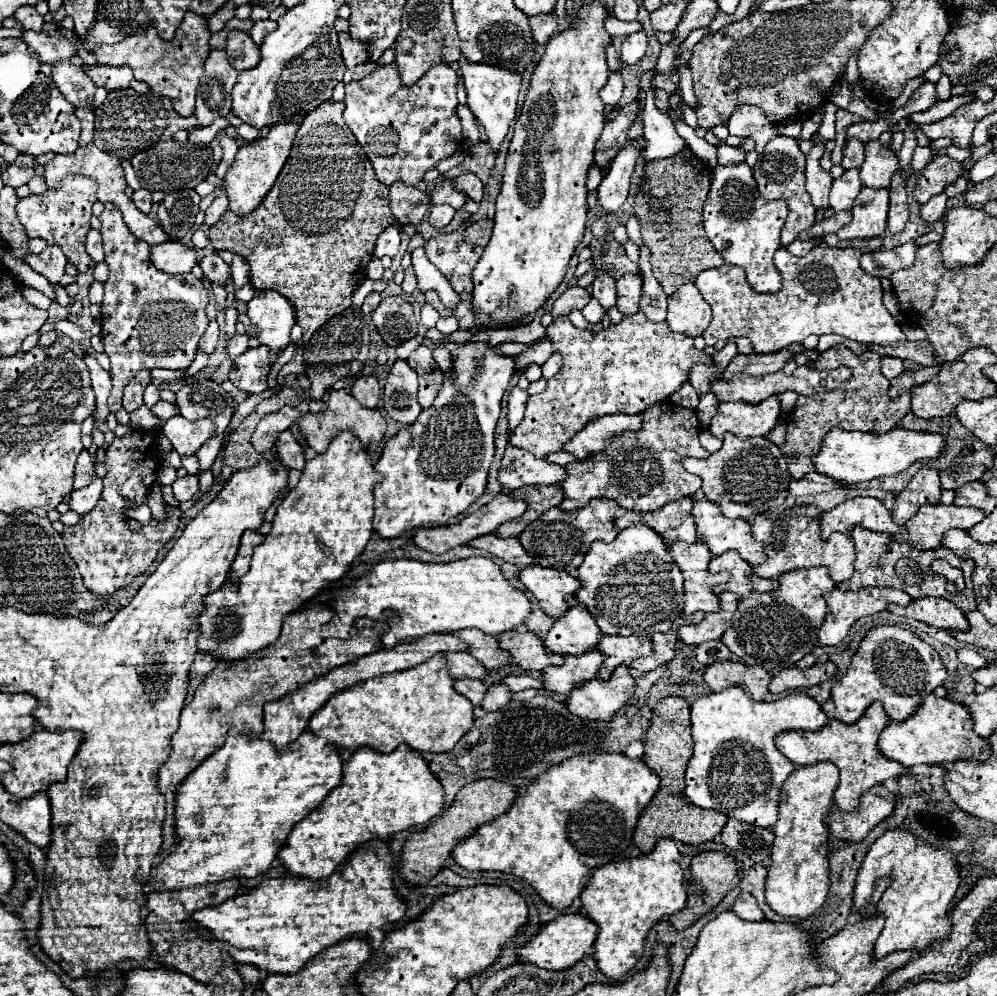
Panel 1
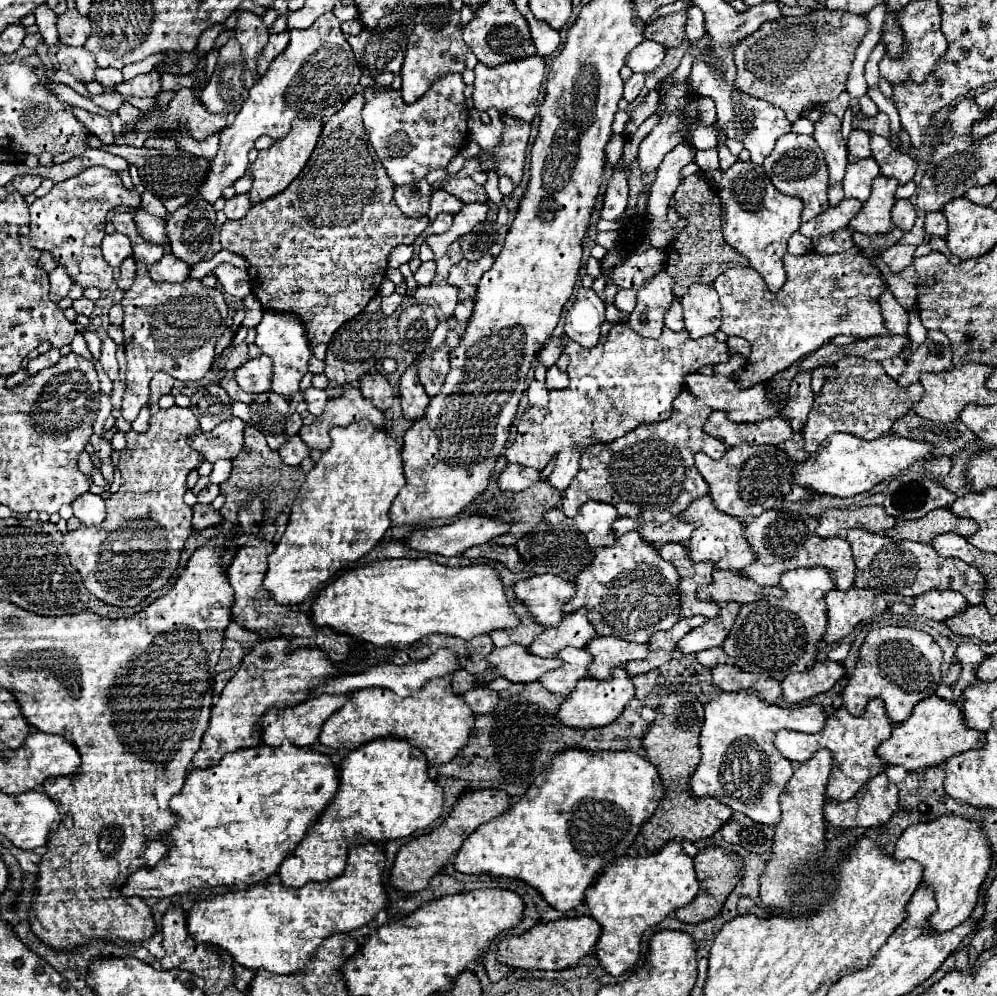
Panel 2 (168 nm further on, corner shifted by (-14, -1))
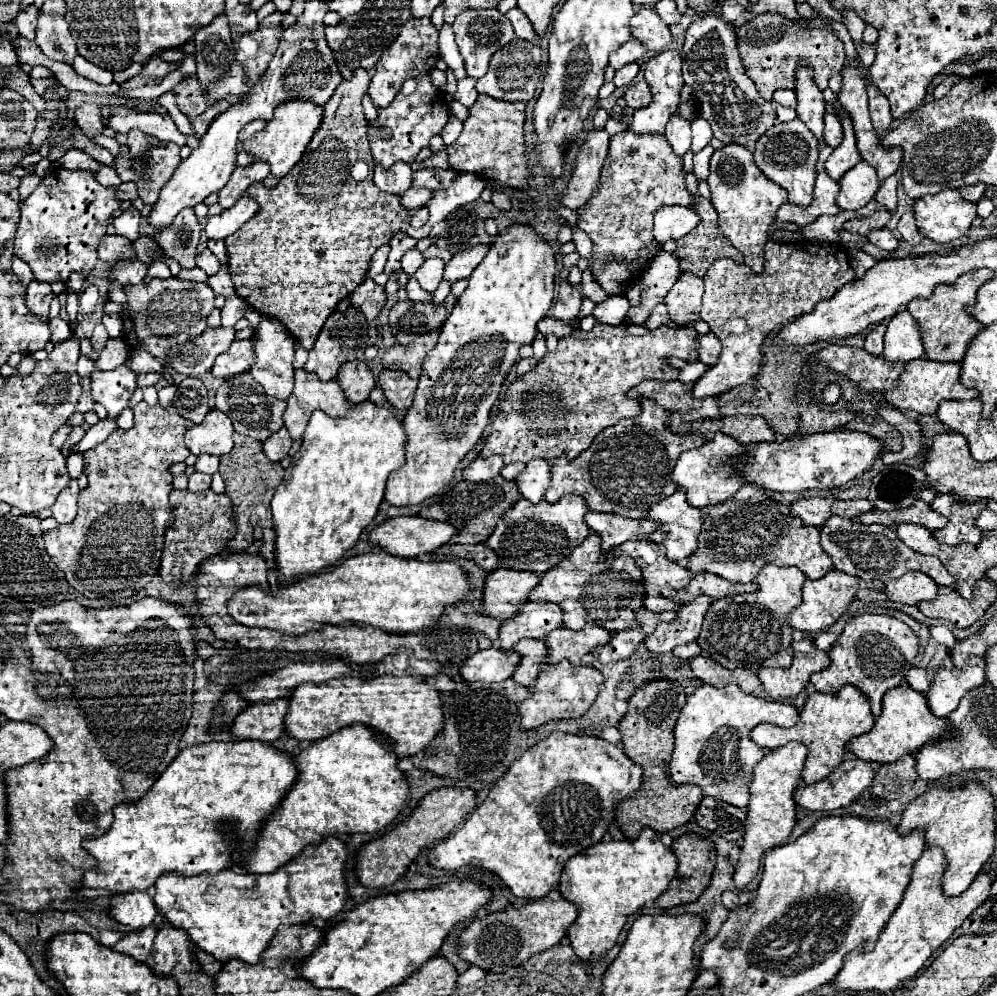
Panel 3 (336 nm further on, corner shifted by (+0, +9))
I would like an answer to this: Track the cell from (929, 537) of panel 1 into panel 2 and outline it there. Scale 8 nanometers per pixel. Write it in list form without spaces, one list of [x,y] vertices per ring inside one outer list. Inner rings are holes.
[[[937,508],[917,522],[897,522],[891,530],[885,530],[885,534],[891,538],[905,538],[929,544],[931,538],[935,538],[937,534],[953,532],[963,538],[969,538],[977,532],[977,528],[979,524],[975,520],[963,520],[955,516],[949,508]]]

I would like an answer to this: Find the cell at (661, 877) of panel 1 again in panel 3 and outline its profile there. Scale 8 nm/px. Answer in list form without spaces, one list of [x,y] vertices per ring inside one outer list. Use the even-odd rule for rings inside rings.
[[[643,828],[639,838],[633,842],[599,842],[593,848],[587,848],[587,852],[573,856],[561,874],[559,892],[579,908],[577,922],[567,930],[575,954],[581,960],[589,960],[591,956],[609,952],[615,946],[627,918],[641,910],[645,902],[657,900],[667,890],[675,874],[675,854],[661,842],[659,832],[651,828]]]

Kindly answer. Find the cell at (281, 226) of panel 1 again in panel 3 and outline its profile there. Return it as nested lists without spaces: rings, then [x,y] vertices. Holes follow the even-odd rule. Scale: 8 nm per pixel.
[[[357,68],[355,69],[353,78],[343,80],[343,82],[337,86],[337,90],[333,92],[331,100],[323,106],[323,120],[321,120],[317,132],[313,134],[313,138],[311,138],[307,150],[303,152],[301,160],[293,166],[293,170],[291,170],[287,176],[283,176],[283,178],[279,180],[279,184],[277,184],[275,188],[265,188],[261,182],[251,184],[251,186],[247,188],[247,194],[259,204],[259,210],[257,210],[255,216],[253,216],[251,220],[247,220],[235,234],[231,234],[231,236],[225,238],[225,248],[227,248],[227,254],[229,254],[229,272],[231,272],[231,280],[233,280],[233,284],[235,284],[237,294],[239,294],[249,306],[253,306],[257,312],[269,314],[269,316],[277,318],[281,324],[285,324],[285,328],[297,338],[297,342],[299,342],[305,350],[311,350],[311,348],[313,348],[315,338],[317,338],[321,326],[325,324],[327,316],[335,312],[337,304],[339,304],[341,300],[349,298],[351,292],[367,278],[367,268],[369,268],[369,262],[371,262],[371,256],[375,254],[375,250],[377,250],[381,244],[387,244],[387,242],[391,240],[391,236],[393,236],[395,232],[399,232],[399,230],[405,226],[407,218],[409,218],[409,210],[403,208],[399,196],[389,196],[387,192],[381,192],[381,190],[373,184],[371,172],[369,172],[369,176],[367,176],[365,180],[361,180],[361,182],[357,182],[357,180],[351,178],[351,166],[357,164],[357,162],[365,162],[369,168],[375,168],[373,158],[371,158],[371,154],[369,154],[369,140],[367,140],[367,128],[365,128],[365,126],[367,126],[367,120],[365,120],[365,114],[363,114],[363,108],[361,108],[361,98],[363,98],[363,94],[367,92],[369,82],[371,82],[369,72],[363,68]]]

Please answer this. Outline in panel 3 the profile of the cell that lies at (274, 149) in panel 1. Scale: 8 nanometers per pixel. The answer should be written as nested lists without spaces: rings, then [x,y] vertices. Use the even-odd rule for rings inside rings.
[[[301,100],[289,102],[289,104],[279,104],[273,120],[267,122],[267,126],[261,132],[257,132],[253,138],[243,142],[243,150],[251,154],[253,162],[267,162],[271,166],[269,176],[263,180],[263,184],[267,188],[277,184],[277,180],[281,180],[281,176],[285,176],[293,168],[293,164],[297,164],[297,160],[305,152],[309,140],[313,138],[317,124],[321,124],[321,106],[313,106],[313,104],[301,102]]]

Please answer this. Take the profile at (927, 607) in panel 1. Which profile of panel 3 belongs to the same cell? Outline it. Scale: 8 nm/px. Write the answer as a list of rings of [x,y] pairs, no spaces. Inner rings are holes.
[[[909,572],[897,580],[885,582],[885,594],[893,602],[917,606],[923,600],[933,600],[937,596],[937,584],[933,578],[921,572]]]

